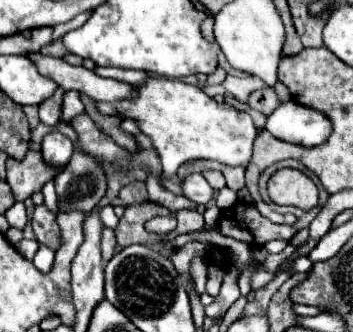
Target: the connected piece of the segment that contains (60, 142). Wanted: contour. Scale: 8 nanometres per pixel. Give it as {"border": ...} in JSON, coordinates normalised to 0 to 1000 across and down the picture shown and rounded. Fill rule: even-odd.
{"border":[[[142,398],[119,422],[119,470],[142,500],[187,500],[210,458],[210,434],[170,398]]]}

